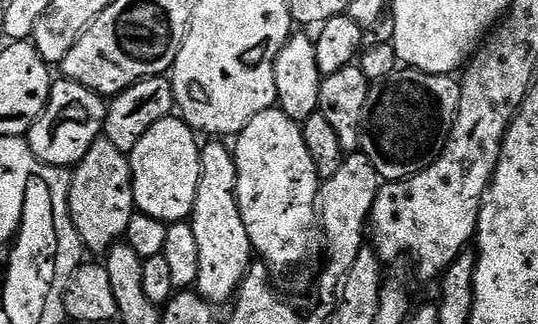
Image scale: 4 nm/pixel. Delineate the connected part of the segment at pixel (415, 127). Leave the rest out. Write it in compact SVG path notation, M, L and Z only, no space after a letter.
M395 70L388 78L371 83L368 102L362 115L362 131L365 143L370 143L378 151L371 151L369 157L383 181L406 180L409 176L420 174L438 159L450 137L461 93L459 81L453 75L437 76L413 70Z

